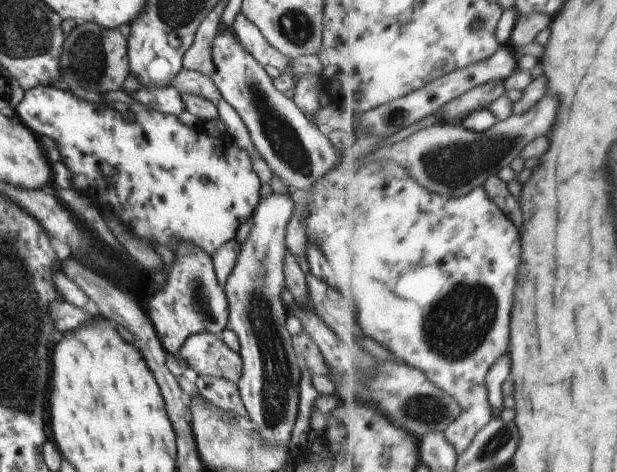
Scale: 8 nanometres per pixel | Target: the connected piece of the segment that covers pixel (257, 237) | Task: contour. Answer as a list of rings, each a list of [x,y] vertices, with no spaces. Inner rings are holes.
[[[291,192],[271,193],[260,200],[252,218],[250,236],[240,244],[236,264],[224,285],[228,300],[227,328],[238,335],[242,372],[237,380],[240,398],[248,418],[258,426],[258,434],[268,446],[285,446],[292,436],[292,427],[300,404],[302,362],[292,346],[292,335],[286,328],[288,308],[280,294],[286,287],[284,258],[285,234],[294,214]]]

